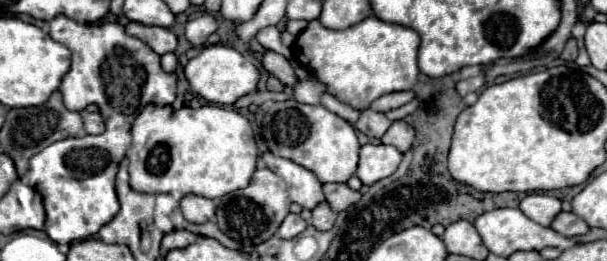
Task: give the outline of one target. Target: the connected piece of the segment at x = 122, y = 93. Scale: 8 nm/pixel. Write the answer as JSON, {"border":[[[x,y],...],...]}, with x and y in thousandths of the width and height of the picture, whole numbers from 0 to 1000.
{"border":[[[96,61],[82,84],[82,138],[119,199],[119,253],[99,322],[105,398],[109,406],[112,398],[161,398],[165,414],[175,414],[175,498],[168,513],[140,513],[135,456],[135,498],[125,521],[89,544],[69,582],[63,582],[56,605],[49,605],[49,651],[40,674],[40,697],[63,728],[69,751],[76,824],[72,889],[92,935],[115,935],[122,920],[138,920],[138,912],[155,904],[194,812],[188,674],[194,659],[198,613],[214,567],[214,544],[217,544],[214,483],[221,467],[221,444],[241,398],[257,398],[257,406],[283,398],[290,375],[290,291],[273,284],[264,261],[264,215],[254,192],[247,192],[234,153],[208,130],[201,92],[168,84],[168,92],[135,100],[109,61]]]}

